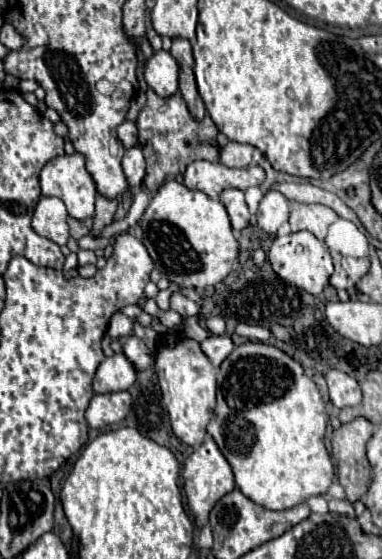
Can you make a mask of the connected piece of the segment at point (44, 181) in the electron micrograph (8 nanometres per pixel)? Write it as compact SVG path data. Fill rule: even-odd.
M79 152L49 160L43 166L39 178L43 194L61 198L67 206L69 216L77 220L93 216L97 190L85 168L85 158Z

